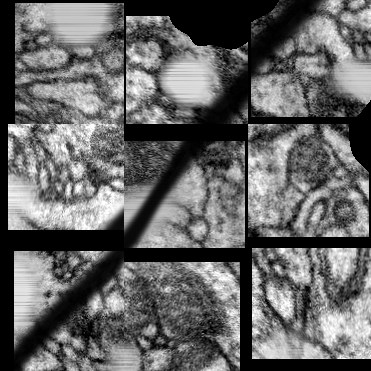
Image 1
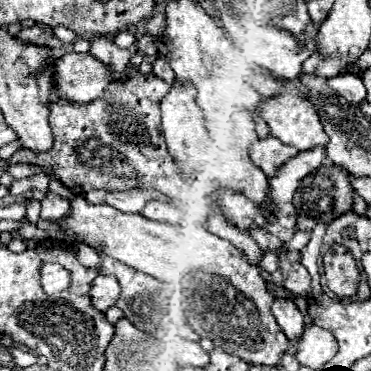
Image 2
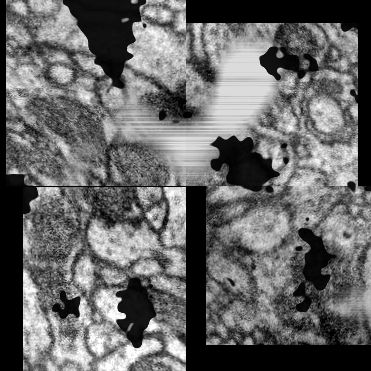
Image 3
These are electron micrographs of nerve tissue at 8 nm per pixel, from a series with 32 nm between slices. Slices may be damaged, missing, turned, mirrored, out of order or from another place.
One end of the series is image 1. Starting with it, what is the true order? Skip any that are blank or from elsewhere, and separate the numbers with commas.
1, 3, 2

